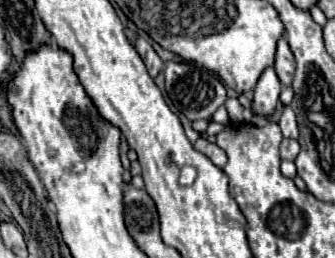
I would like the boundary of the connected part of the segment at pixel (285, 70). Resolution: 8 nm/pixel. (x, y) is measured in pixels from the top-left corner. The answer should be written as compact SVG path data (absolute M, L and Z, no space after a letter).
M281 37L277 41L277 53L275 53L275 63L273 63L277 77L283 85L291 85L293 79L293 69L295 69L295 61L293 61L293 53L289 49L289 43Z

